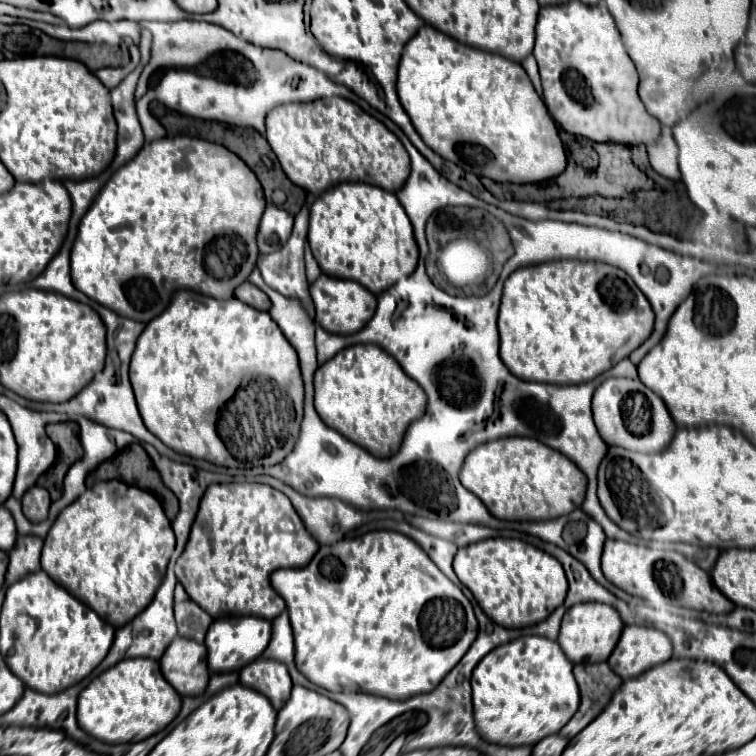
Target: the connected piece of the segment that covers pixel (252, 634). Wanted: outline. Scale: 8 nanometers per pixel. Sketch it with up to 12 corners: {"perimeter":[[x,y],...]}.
{"perimeter":[[229,616],[211,624],[211,672],[241,670],[263,654],[271,622]]}

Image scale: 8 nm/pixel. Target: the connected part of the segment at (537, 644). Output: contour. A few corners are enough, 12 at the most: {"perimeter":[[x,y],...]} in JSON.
{"perimeter":[[555,640],[497,646],[471,676],[477,732],[533,746],[579,706]]}

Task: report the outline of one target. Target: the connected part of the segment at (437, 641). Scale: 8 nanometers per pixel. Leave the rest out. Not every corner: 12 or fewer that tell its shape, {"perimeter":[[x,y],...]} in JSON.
{"perimeter":[[405,534],[271,574],[299,672],[431,692],[477,638]]}

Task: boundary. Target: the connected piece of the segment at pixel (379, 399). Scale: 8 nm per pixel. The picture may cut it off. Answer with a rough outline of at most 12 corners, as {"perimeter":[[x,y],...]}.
{"perimeter":[[377,344],[317,368],[323,422],[377,458],[427,406]]}

